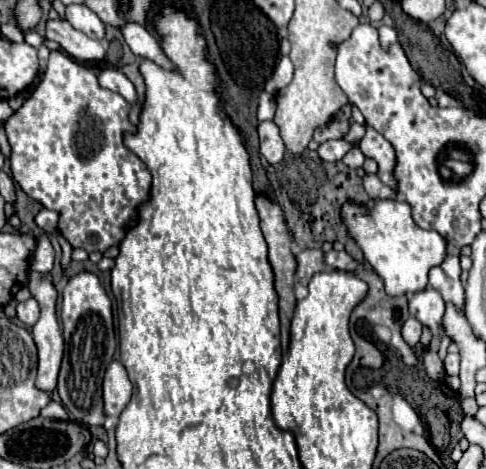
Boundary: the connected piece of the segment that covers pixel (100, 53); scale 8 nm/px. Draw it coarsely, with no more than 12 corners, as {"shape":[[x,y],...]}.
{"shape":[[62,18],[46,20],[46,38],[82,62],[104,60],[106,48]]}

